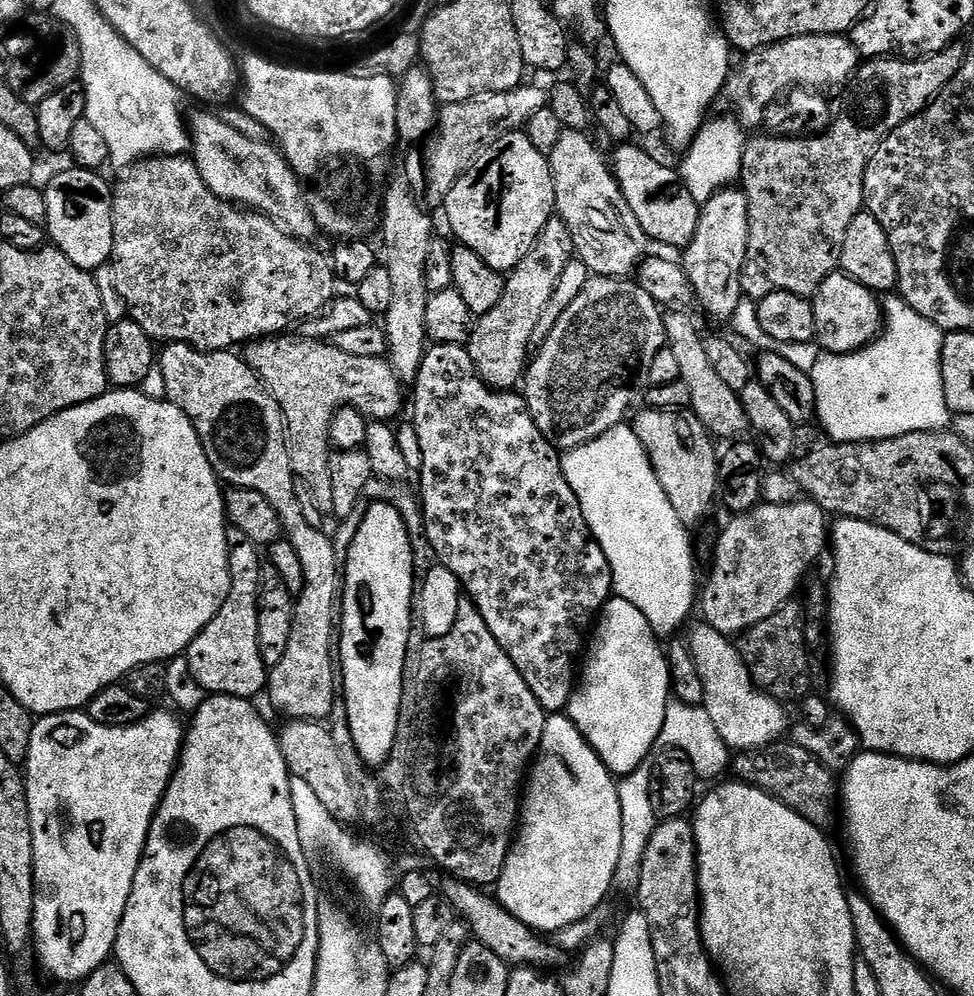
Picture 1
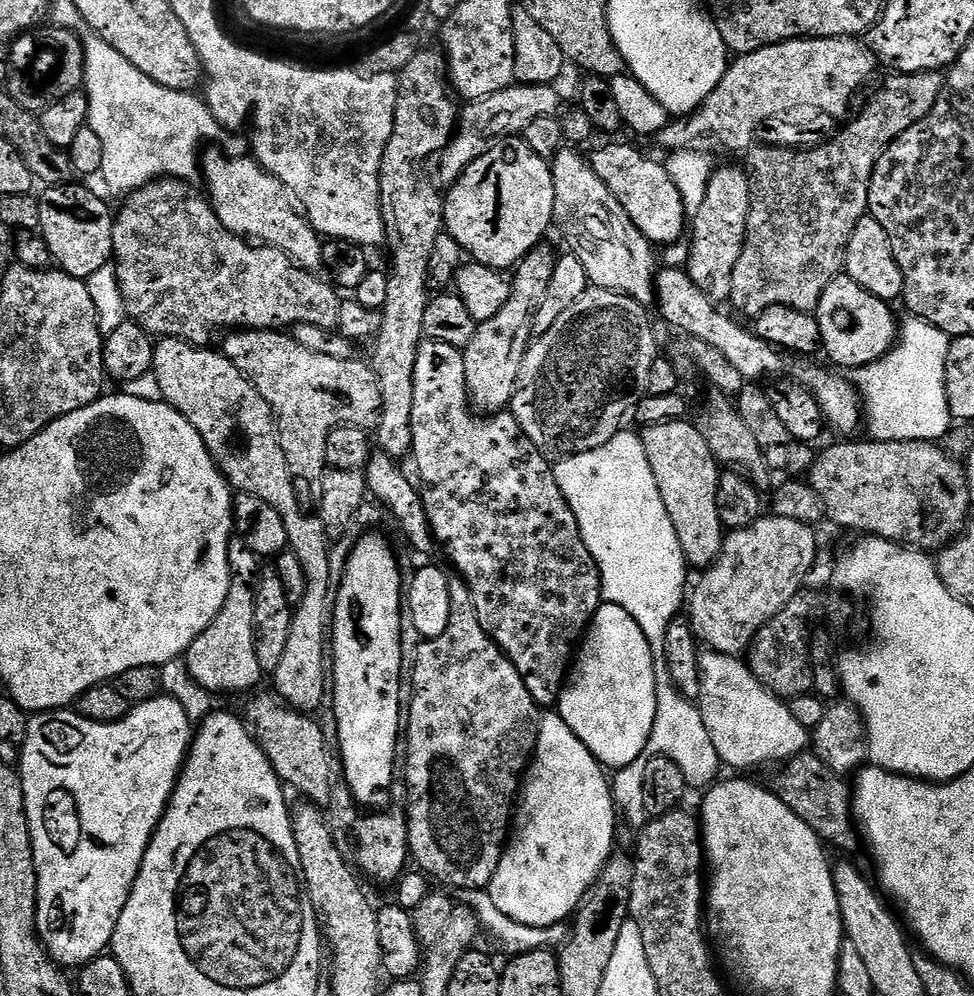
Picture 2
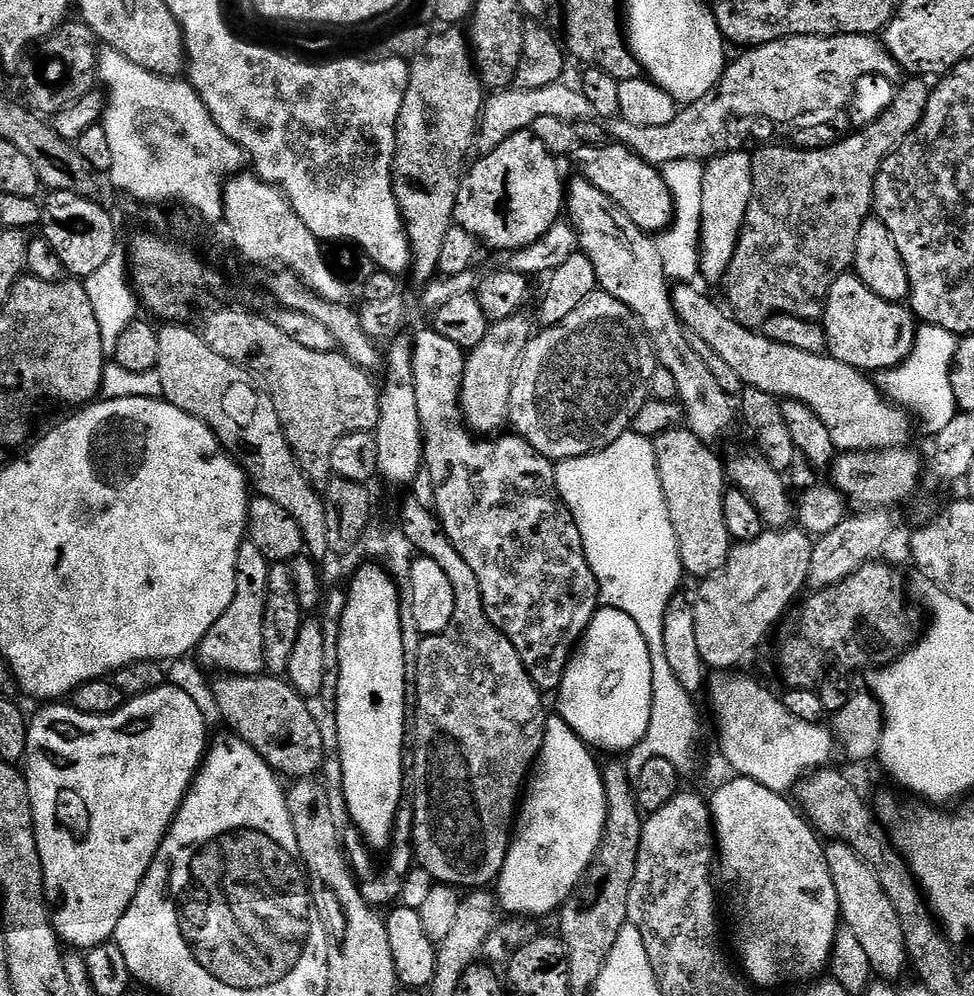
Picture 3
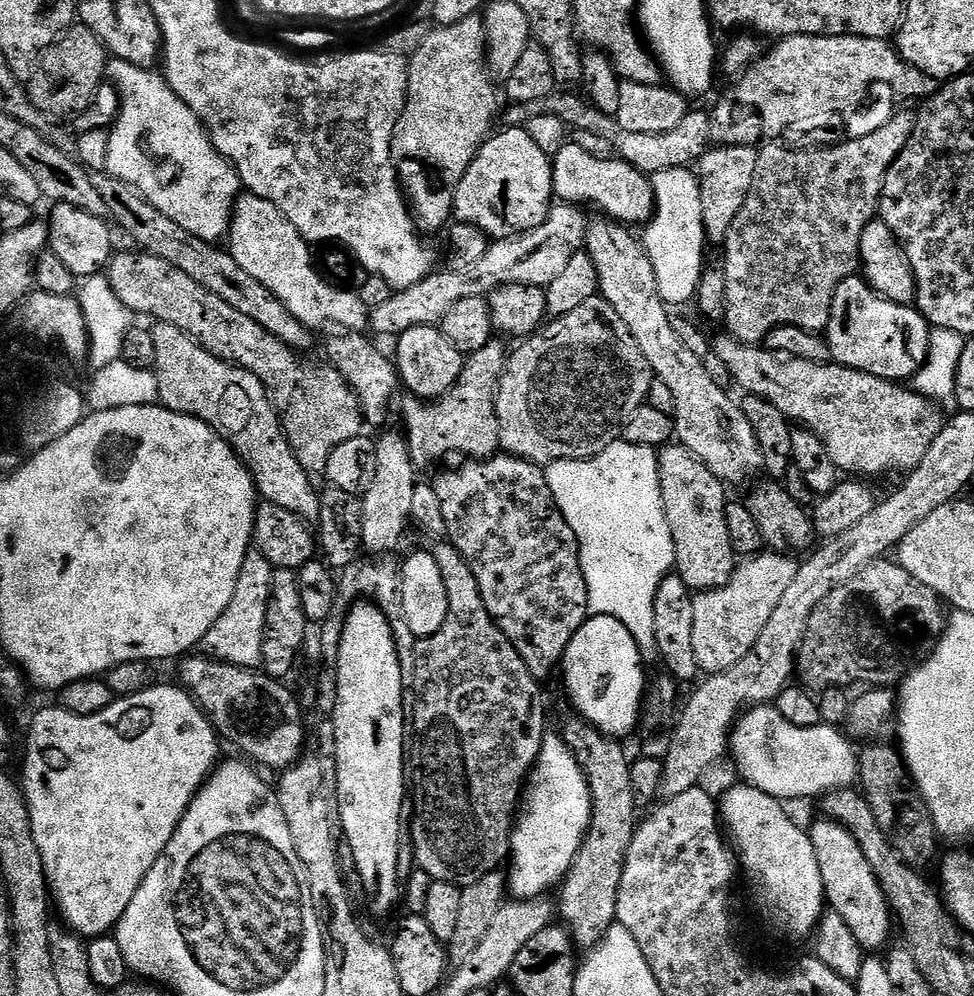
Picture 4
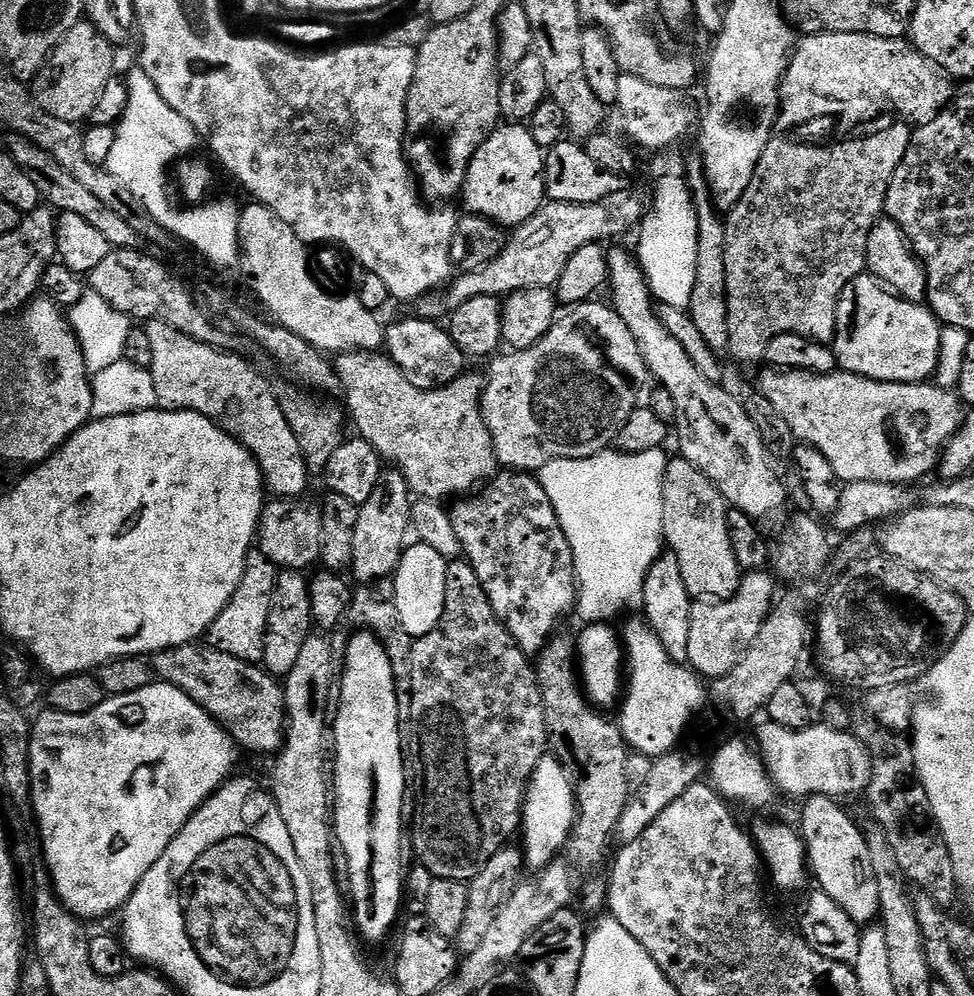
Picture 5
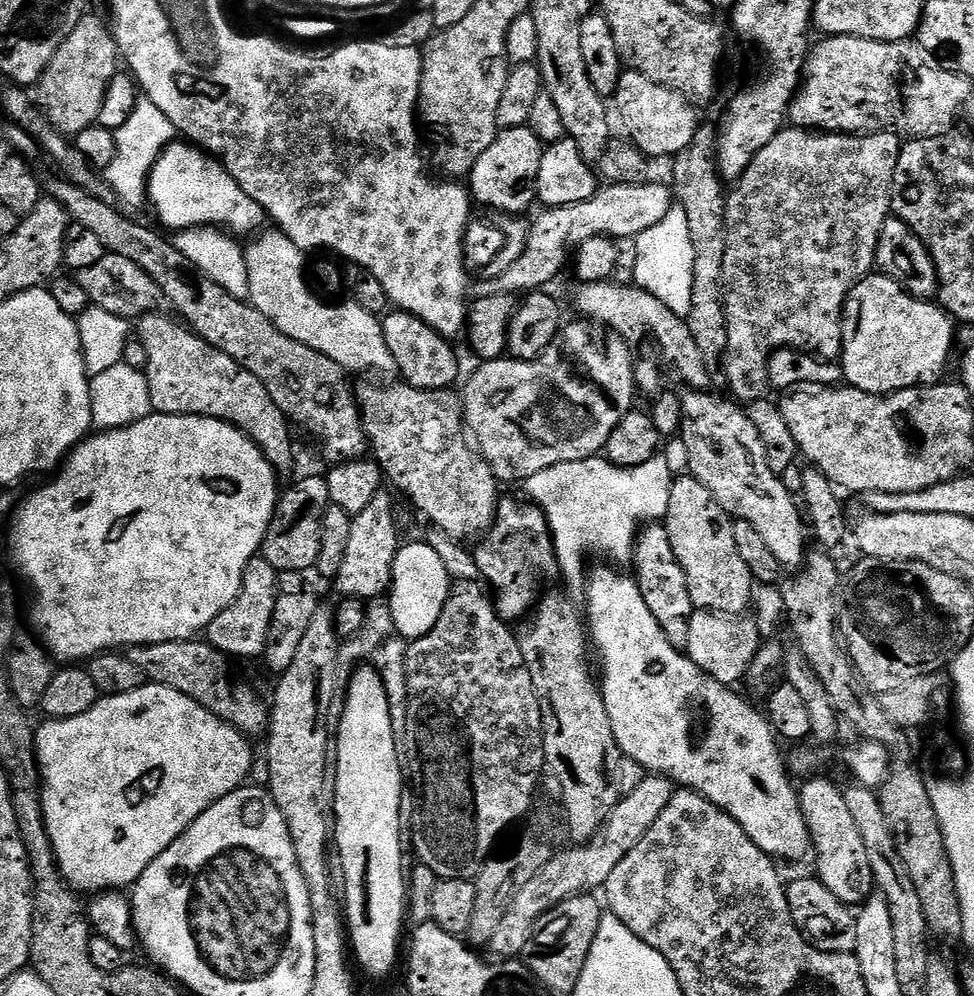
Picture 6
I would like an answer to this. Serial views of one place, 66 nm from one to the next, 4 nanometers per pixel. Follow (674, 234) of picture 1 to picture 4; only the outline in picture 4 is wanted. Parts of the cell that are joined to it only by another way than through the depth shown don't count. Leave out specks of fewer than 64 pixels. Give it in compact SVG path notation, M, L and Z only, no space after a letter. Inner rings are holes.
M569 142L552 160L552 194L557 201L580 206L588 203L625 226L647 225L656 210L652 181L645 173L619 158L607 160L586 154L582 146Z

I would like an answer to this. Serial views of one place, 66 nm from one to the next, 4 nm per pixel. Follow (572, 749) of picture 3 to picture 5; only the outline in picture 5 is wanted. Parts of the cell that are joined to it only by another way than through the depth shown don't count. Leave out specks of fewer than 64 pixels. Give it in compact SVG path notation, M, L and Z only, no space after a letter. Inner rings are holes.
M546 754L538 762L534 774L528 780L528 791L524 793L522 855L525 869L538 873L543 868L550 867L559 857L556 855L567 849L574 825L576 825L576 795L572 793L572 784L555 756Z

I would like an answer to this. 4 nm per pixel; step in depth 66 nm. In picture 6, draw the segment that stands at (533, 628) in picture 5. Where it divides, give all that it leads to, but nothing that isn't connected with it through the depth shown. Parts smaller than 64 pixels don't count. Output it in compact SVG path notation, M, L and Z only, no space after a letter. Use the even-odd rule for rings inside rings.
M501 499L497 503L491 528L475 545L477 548L474 548L483 583L490 589L496 612L505 622L523 621L535 609L542 595L540 587L547 580L552 580L555 576L557 579L561 575L548 517L544 515L543 508L532 502L527 503Z

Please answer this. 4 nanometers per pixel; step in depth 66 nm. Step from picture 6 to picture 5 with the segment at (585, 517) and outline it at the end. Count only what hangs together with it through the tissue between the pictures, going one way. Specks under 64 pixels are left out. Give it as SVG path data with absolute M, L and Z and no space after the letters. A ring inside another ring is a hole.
M664 448L646 450L642 454L605 450L584 460L546 462L546 466L539 470L542 490L546 490L546 498L550 498L574 554L578 585L574 612L584 619L585 625L611 621L611 616L619 608L641 607L648 571L666 548L662 502L664 471L670 459L669 453L666 453Z

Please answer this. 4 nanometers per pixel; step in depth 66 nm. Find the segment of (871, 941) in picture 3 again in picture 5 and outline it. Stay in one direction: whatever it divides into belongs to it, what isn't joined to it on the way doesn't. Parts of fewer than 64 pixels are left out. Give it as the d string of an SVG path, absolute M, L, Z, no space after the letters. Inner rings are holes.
M810 796L803 801L804 809L800 812L798 831L804 841L808 867L814 880L817 880L819 891L830 894L846 914L856 924L868 926L880 915L878 902L878 878L874 878L874 862L870 862L870 846L866 846L863 827L852 821L852 816L843 808L839 799L830 796Z

